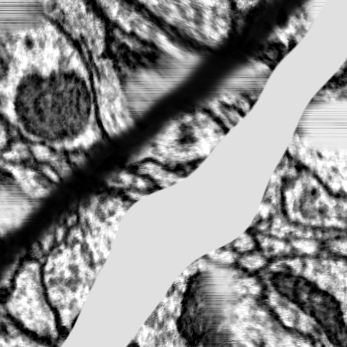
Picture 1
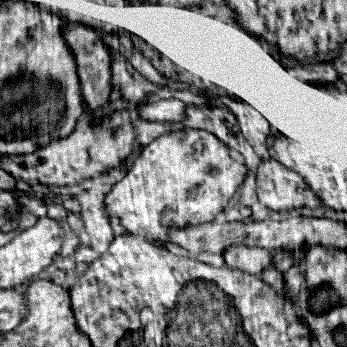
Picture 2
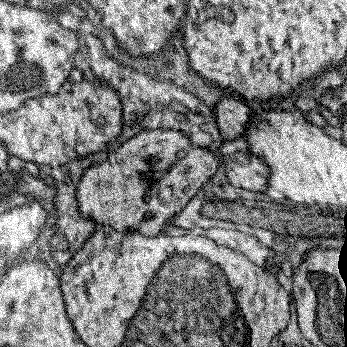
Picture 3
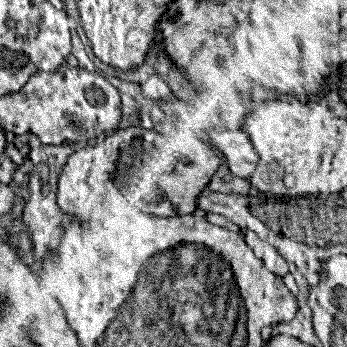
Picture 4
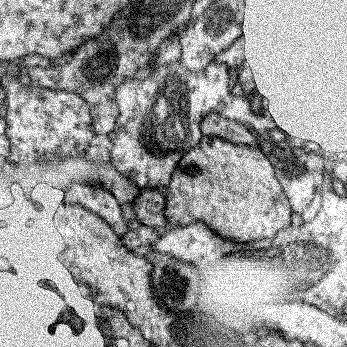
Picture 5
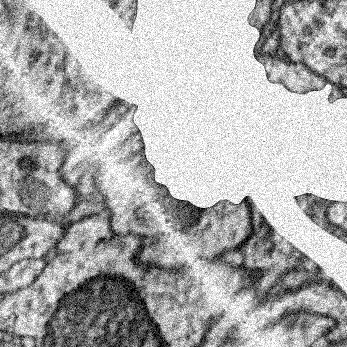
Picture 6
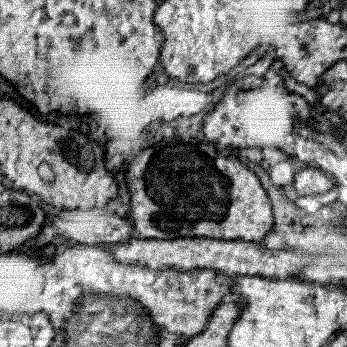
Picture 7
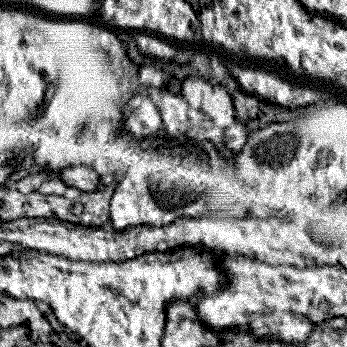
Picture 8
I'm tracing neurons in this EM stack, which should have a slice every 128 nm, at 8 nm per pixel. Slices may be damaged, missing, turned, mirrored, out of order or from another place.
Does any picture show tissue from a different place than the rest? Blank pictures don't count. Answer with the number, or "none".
5

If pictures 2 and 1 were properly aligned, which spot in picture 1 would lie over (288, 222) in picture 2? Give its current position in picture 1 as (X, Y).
(302, 236)

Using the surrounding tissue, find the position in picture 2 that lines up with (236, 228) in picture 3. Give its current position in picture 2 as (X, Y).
(262, 251)

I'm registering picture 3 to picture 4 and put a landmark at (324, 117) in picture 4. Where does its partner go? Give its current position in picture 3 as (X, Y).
(308, 134)

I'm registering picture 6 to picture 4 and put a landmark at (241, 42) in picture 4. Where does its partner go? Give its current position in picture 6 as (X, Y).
(56, 83)

